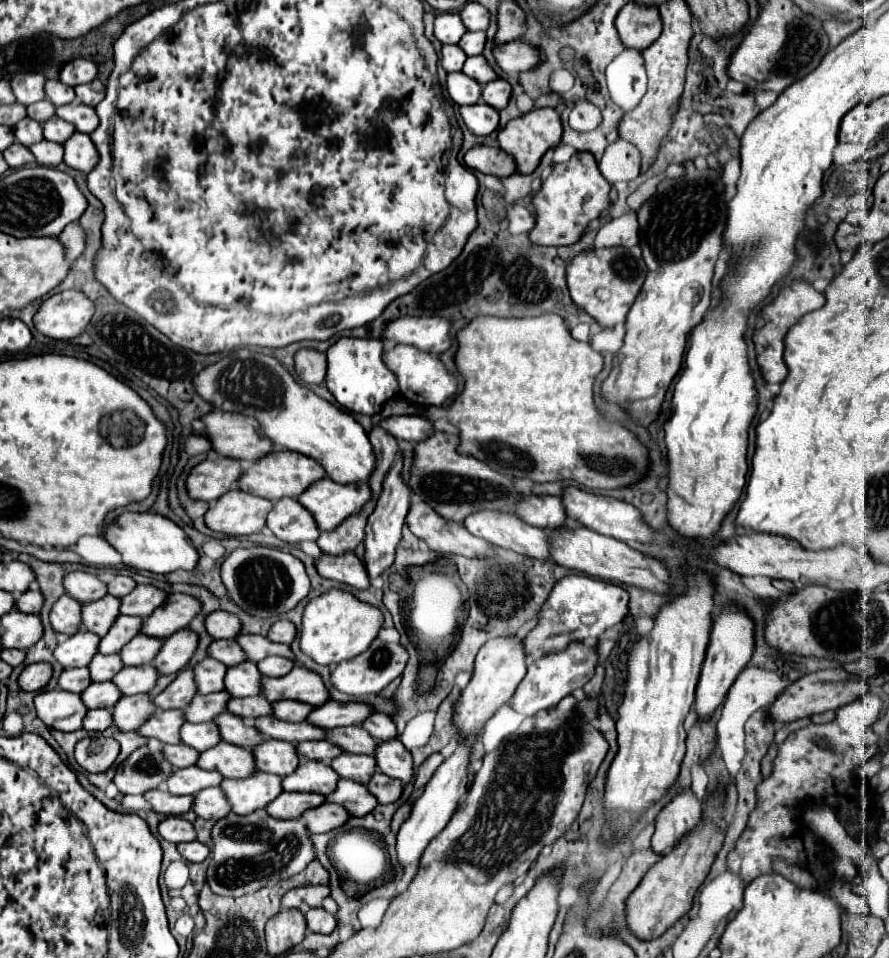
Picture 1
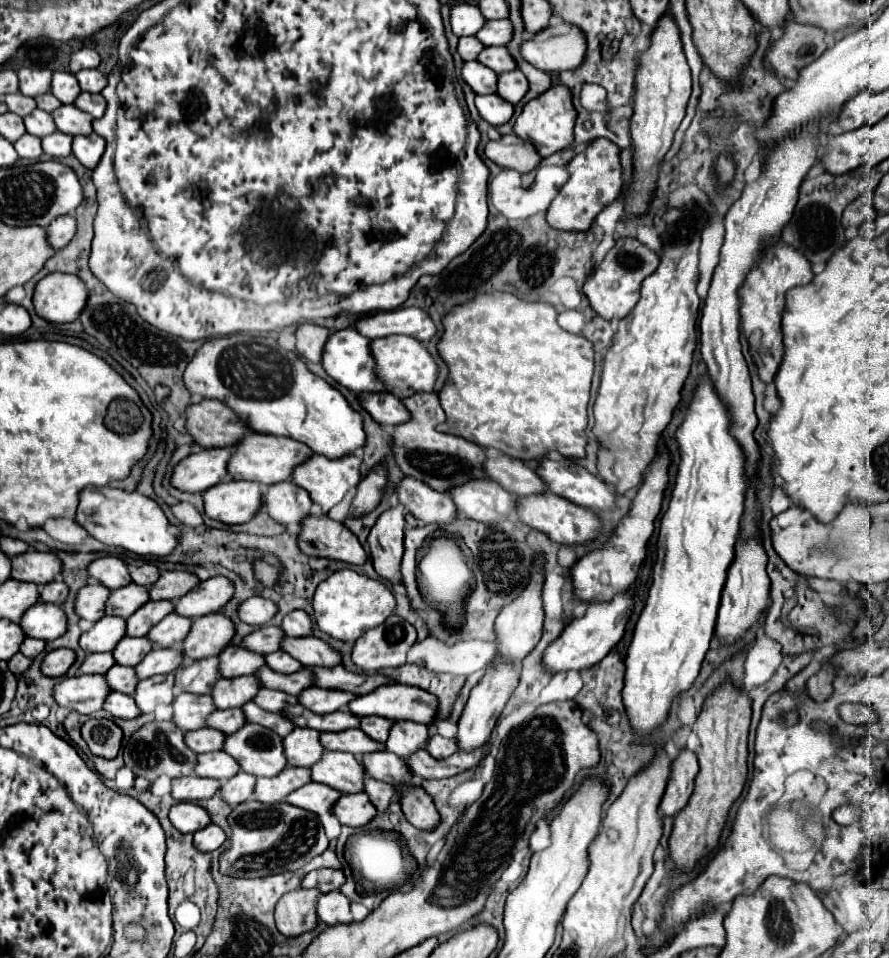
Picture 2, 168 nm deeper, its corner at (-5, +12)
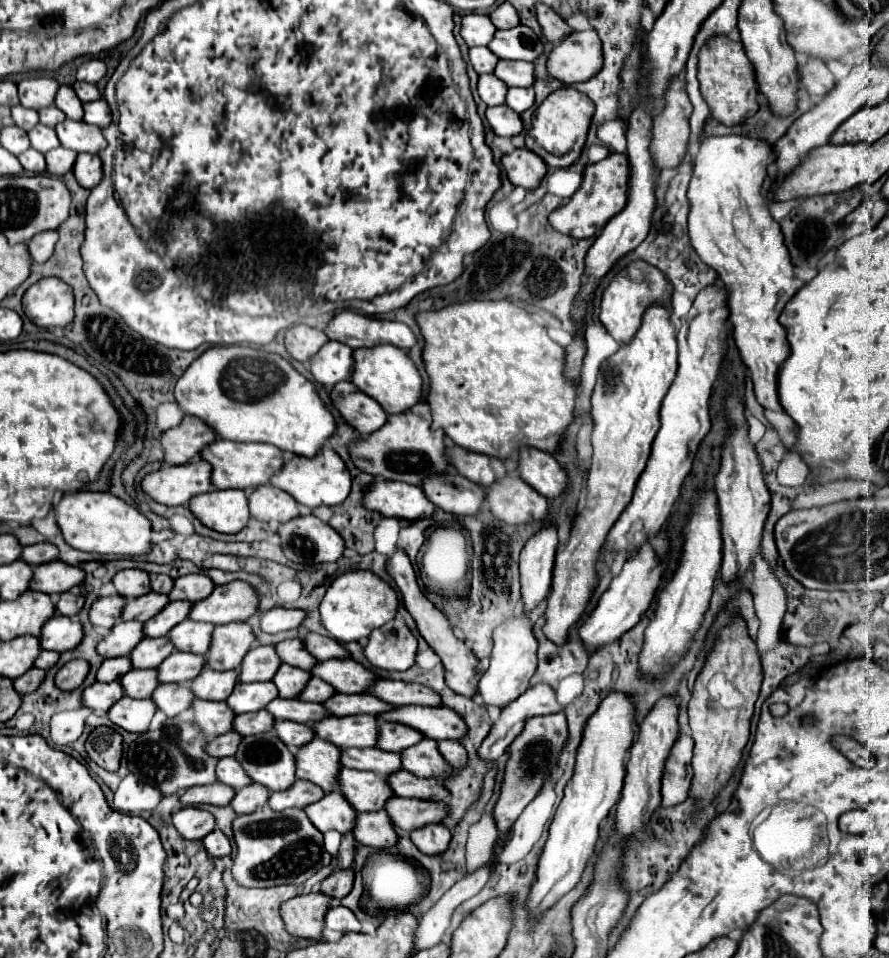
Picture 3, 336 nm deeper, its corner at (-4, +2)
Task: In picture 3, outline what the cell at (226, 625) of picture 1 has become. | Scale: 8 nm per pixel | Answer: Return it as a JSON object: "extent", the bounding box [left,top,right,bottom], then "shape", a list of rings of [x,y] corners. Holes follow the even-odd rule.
{"extent":[260,607,304,633],"shape":[[[274,607],[262,613],[260,617],[260,629],[264,633],[280,633],[286,629],[294,629],[302,623],[304,611],[300,609],[284,609],[284,607]]]}

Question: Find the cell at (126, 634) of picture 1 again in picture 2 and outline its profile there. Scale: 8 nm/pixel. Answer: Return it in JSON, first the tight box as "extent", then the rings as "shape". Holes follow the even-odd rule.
{"extent":[127,601,175,637],"shape":[[[149,601],[141,609],[135,611],[127,619],[127,635],[129,637],[145,637],[151,627],[155,627],[161,619],[165,619],[169,613],[173,613],[175,603],[173,601]]]}

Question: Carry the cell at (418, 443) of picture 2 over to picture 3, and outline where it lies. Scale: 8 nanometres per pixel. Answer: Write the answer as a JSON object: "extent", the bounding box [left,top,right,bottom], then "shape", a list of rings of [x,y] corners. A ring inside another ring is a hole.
{"extent":[350,401,450,487],"shape":[[[426,401],[410,407],[410,411],[390,415],[388,423],[374,431],[368,439],[350,445],[352,461],[366,473],[374,477],[384,477],[390,481],[404,481],[408,485],[422,487],[424,479],[444,475],[450,471],[450,457],[444,445],[444,431],[432,431],[432,411]]]}

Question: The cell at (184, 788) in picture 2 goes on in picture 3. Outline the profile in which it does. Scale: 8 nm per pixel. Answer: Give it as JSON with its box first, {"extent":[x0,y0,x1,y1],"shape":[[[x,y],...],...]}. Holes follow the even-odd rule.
{"extent":[180,781,234,805],"shape":[[[220,781],[210,785],[198,785],[190,787],[180,795],[182,805],[228,805],[234,797],[234,789],[228,785],[222,785]]]}

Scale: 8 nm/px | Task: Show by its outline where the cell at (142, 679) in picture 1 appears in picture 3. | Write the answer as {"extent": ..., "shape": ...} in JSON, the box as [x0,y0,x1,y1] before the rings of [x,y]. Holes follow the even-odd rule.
{"extent":[158,651,204,683],"shape":[[[172,651],[160,665],[158,665],[158,681],[160,683],[182,683],[182,681],[192,681],[200,671],[204,657],[194,655],[194,653],[182,653],[182,651]]]}

